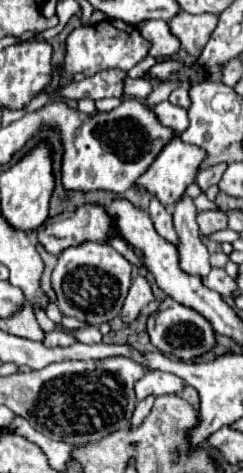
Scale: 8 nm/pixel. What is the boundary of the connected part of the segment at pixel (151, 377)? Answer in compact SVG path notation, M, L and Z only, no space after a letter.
M151 370L141 380L135 382L135 396L137 400L143 400L149 394L161 396L161 394L177 394L183 390L183 380L175 374Z

